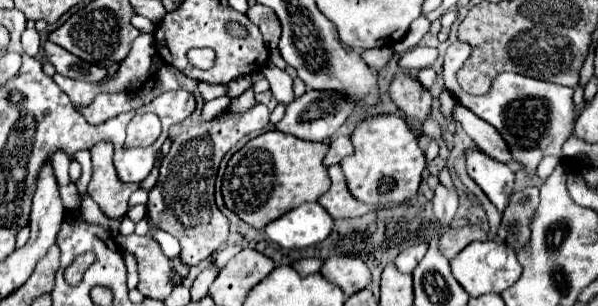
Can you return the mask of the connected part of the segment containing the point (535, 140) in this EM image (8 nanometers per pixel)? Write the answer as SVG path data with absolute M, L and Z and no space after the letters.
M453 43L449 45L445 53L445 65L443 65L443 77L445 77L445 87L457 91L457 99L469 107L477 117L485 119L491 123L505 143L509 145L509 151L515 161L523 165L523 169L533 175L539 167L539 161L543 155L561 155L563 143L573 135L573 123L575 123L575 103L573 103L573 89L549 81L539 81L531 79L525 75L517 73L501 73L493 81L493 87L487 95L475 97L465 93L459 83L457 83L457 71L463 67L471 53L471 45L467 43Z

